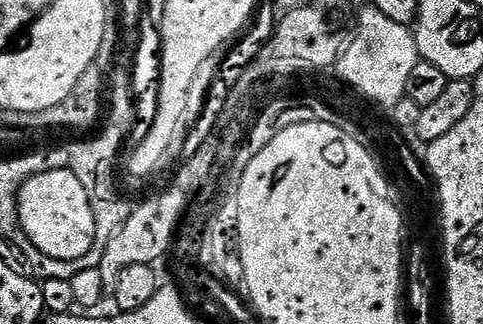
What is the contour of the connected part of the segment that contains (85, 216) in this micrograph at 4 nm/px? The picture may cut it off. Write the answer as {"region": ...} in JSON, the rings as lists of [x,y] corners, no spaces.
{"region":[[[70,168],[53,170],[22,181],[19,190],[19,221],[25,234],[44,257],[51,260],[79,260],[91,252],[97,225],[85,194],[85,186]]]}

